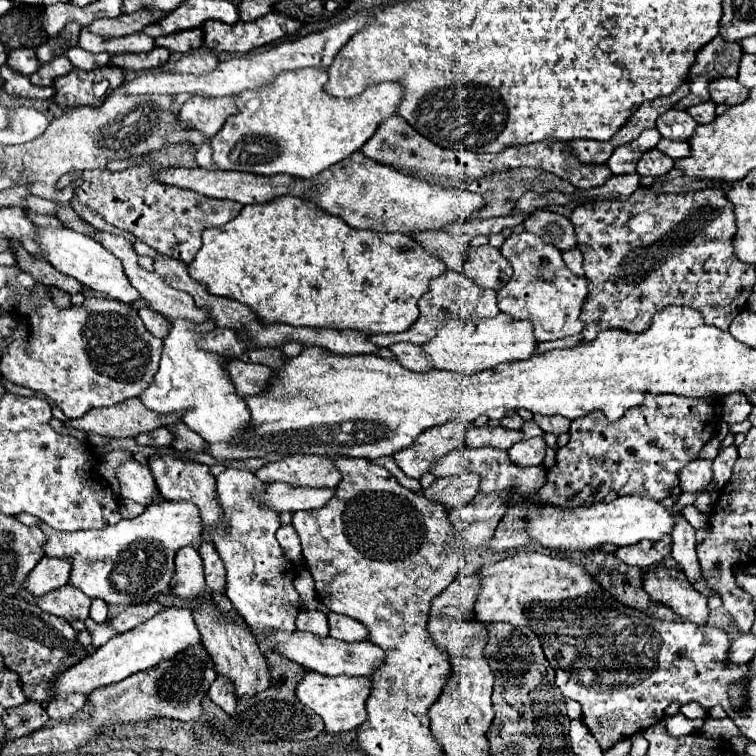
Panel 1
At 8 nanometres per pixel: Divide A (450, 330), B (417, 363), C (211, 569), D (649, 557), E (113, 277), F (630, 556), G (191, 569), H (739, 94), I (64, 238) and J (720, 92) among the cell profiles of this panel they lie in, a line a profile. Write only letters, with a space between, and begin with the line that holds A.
A
B
C
D F
E I
G
H J

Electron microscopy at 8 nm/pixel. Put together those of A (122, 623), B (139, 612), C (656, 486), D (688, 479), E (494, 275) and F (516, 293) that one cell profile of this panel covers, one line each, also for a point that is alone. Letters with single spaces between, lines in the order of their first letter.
A B
C
D
E
F

